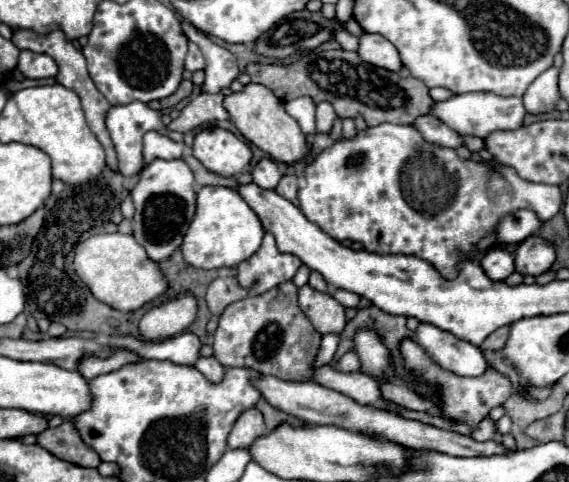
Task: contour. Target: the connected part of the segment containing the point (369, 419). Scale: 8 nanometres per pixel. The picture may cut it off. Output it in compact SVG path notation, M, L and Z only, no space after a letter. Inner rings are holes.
M262 375L260 379L254 381L254 385L260 389L260 393L264 395L264 399L270 405L306 421L308 425L336 425L336 427L342 427L348 431L374 433L374 435L380 435L380 437L394 441L402 447L408 447L408 449L416 449L416 451L428 449L428 451L438 451L438 453L446 453L446 455L454 455L454 457L490 457L490 455L510 453L506 447L502 447L498 443L498 439L478 443L472 437L452 433L452 431L442 431L432 425L424 425L420 421L410 421L410 419L398 417L392 411L382 411L382 409L372 409L370 405L360 405L360 403L352 401L350 397L344 397L342 393L322 387L318 383L312 383L312 381L292 383L292 381L282 381L278 377L272 377L272 375Z

